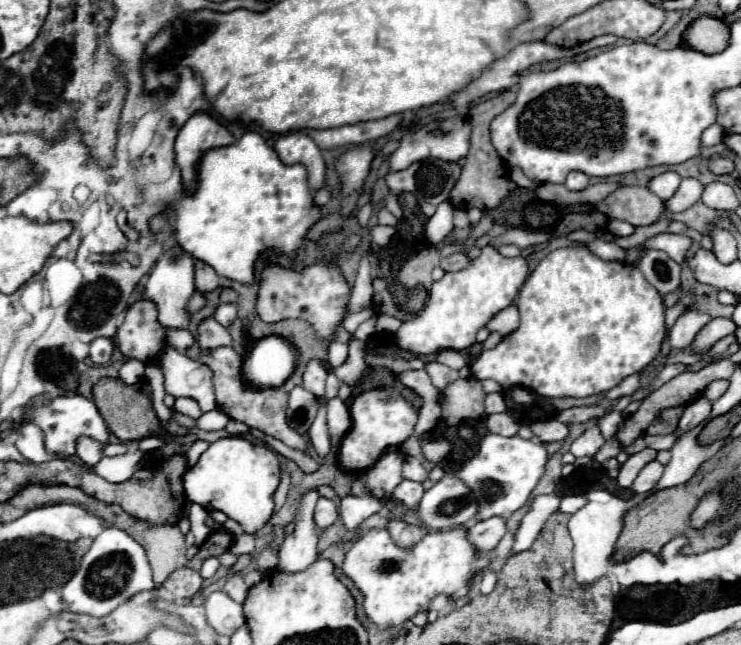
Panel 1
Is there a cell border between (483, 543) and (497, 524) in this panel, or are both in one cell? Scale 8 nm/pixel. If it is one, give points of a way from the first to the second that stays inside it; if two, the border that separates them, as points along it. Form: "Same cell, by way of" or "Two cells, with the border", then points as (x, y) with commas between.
Same cell, by way of (489, 534)

